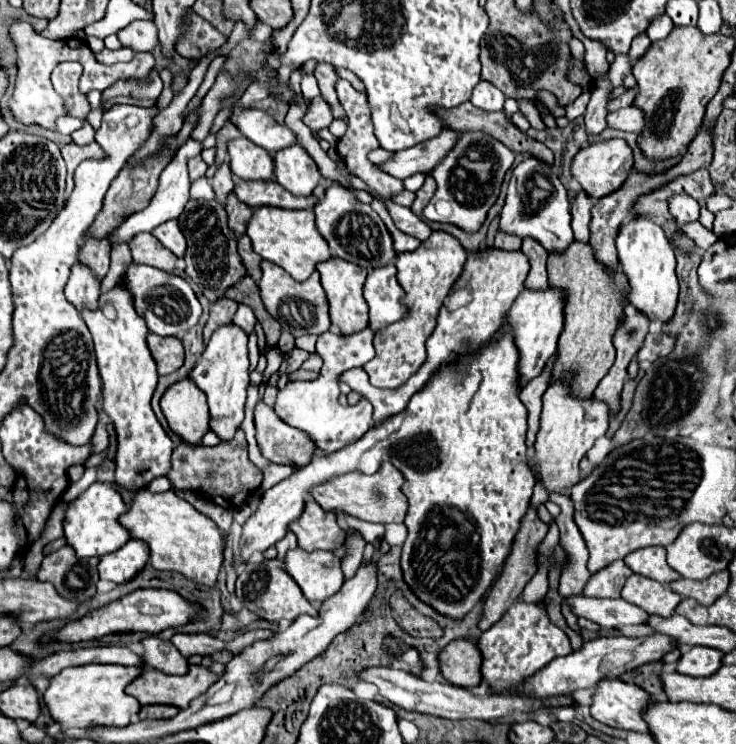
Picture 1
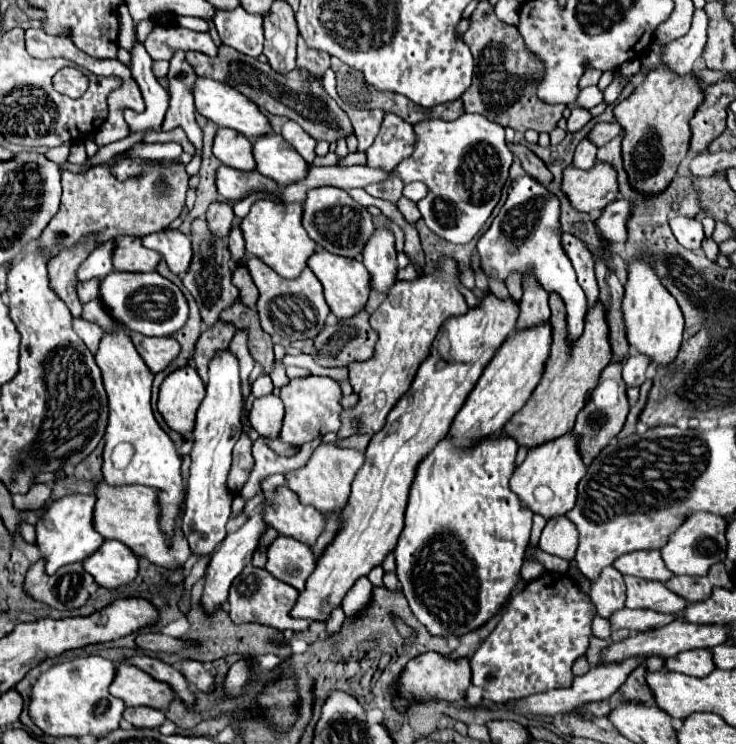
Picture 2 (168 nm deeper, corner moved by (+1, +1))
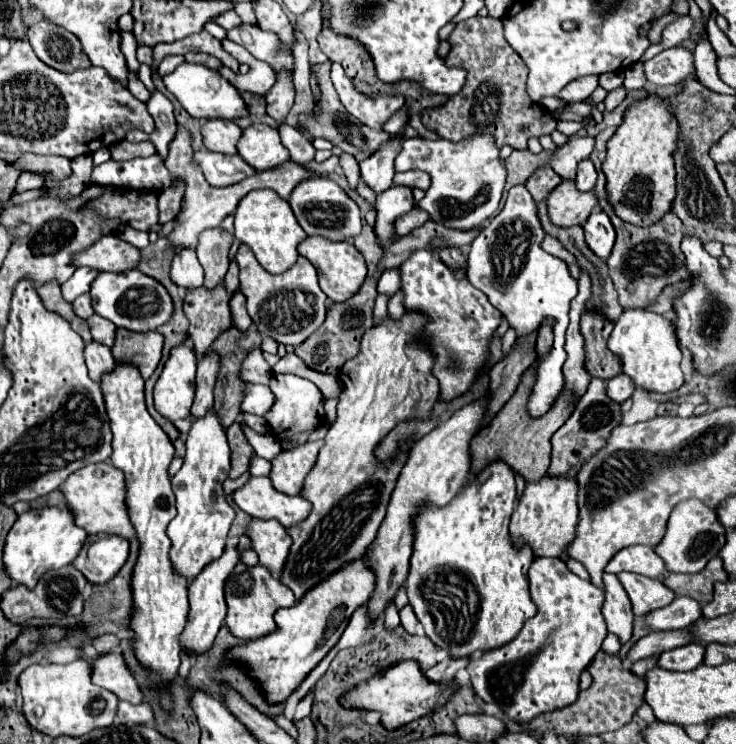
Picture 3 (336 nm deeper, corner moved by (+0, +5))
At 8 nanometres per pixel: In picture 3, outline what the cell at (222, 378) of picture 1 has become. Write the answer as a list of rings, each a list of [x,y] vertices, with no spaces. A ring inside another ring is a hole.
[[[209,408],[205,416],[193,422],[185,440],[185,448],[187,452],[183,468],[171,478],[177,496],[177,516],[169,522],[167,532],[173,542],[173,568],[185,578],[195,578],[205,564],[221,556],[227,542],[227,532],[235,518],[235,510],[223,492],[223,482],[227,480],[231,468],[227,430],[221,424],[215,408]]]

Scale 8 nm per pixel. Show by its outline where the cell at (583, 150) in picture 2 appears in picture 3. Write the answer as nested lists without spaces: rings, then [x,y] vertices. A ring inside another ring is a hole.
[[[585,158],[579,162],[579,168],[577,168],[577,188],[579,190],[591,190],[595,186],[595,180],[597,180],[597,172],[595,172],[595,164]]]

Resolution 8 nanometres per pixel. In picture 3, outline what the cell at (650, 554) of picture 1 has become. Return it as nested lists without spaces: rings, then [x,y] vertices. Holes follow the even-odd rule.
[[[629,546],[629,548],[623,548],[621,552],[617,552],[609,560],[607,572],[619,574],[623,570],[643,574],[647,578],[659,578],[667,572],[663,560],[655,554],[655,550],[651,546]]]

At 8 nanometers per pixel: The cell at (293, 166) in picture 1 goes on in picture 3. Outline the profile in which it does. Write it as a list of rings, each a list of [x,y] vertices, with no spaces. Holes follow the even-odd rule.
[[[259,122],[243,130],[237,150],[239,156],[247,160],[247,164],[253,166],[257,172],[277,168],[279,164],[285,164],[291,158],[289,150],[279,140],[277,128]]]

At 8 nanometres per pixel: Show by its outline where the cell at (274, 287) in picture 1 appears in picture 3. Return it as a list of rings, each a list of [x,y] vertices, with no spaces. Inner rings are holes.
[[[241,244],[235,260],[239,264],[239,288],[247,298],[249,316],[253,318],[253,324],[263,336],[271,336],[279,344],[299,346],[325,322],[327,296],[321,292],[317,284],[317,270],[307,258],[301,256],[295,266],[291,266],[283,274],[269,274],[265,268],[261,268],[251,248]]]

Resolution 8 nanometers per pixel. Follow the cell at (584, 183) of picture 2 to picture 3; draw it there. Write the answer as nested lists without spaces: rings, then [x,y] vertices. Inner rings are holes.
[[[563,180],[547,198],[549,218],[557,226],[583,224],[597,204],[595,192],[577,190],[575,180]]]

